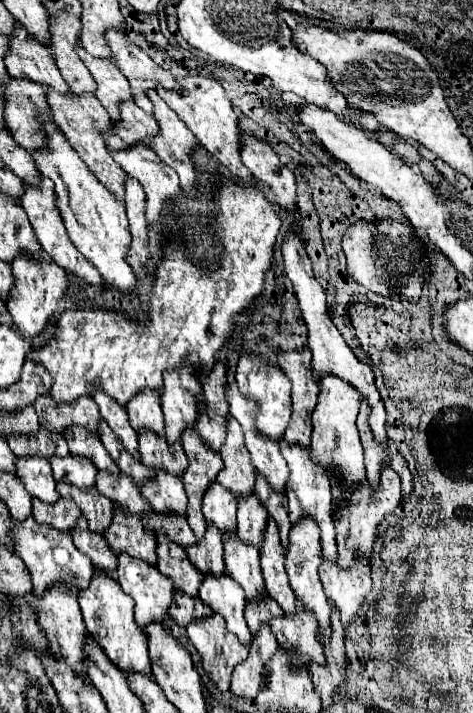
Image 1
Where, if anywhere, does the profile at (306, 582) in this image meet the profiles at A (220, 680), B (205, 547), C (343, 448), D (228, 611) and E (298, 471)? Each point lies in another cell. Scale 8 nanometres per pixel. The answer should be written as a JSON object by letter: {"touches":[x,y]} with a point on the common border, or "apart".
{"A":"apart","B":"apart","C":"apart","D":"apart","E":{"touches":[318,528]}}

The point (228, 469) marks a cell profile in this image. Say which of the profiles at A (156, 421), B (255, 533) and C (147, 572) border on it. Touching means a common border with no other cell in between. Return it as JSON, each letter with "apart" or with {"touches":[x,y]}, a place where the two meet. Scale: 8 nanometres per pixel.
{"A":"apart","B":{"touches":[244,495]},"C":"apart"}

